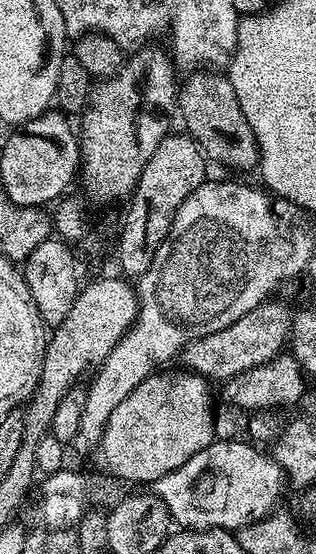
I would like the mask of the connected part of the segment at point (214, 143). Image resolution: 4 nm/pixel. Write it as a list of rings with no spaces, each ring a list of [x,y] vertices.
[[[213,69],[194,71],[179,87],[179,119],[185,122],[184,130],[199,144],[206,160],[222,163],[233,171],[249,171],[258,166],[261,154],[243,109],[239,109],[239,97],[231,85],[228,74]]]

